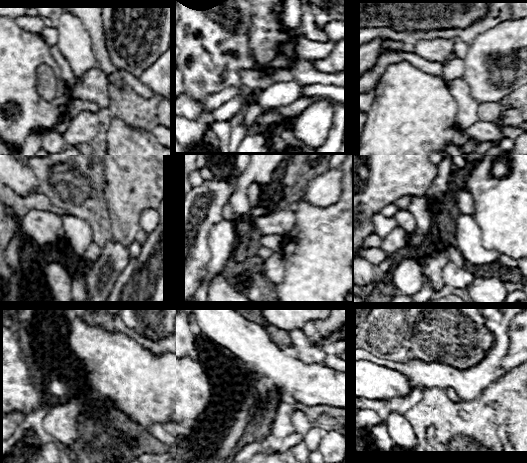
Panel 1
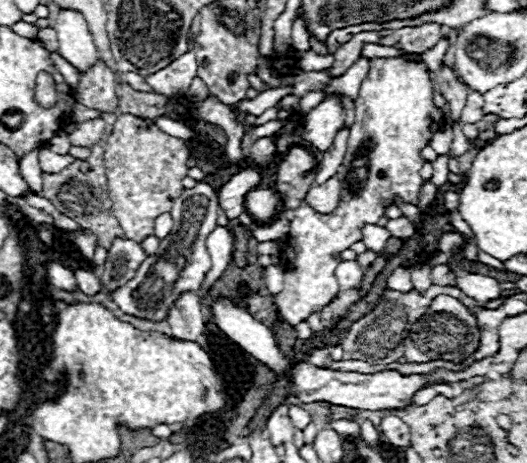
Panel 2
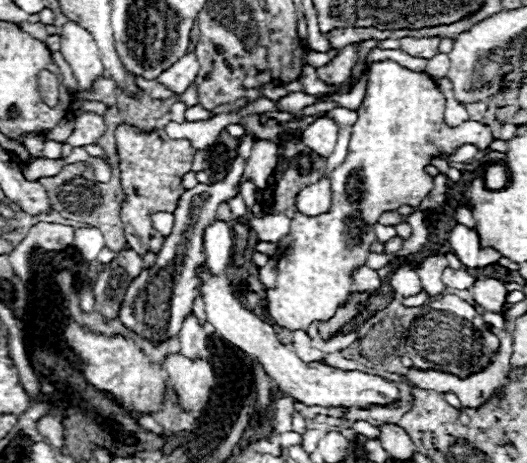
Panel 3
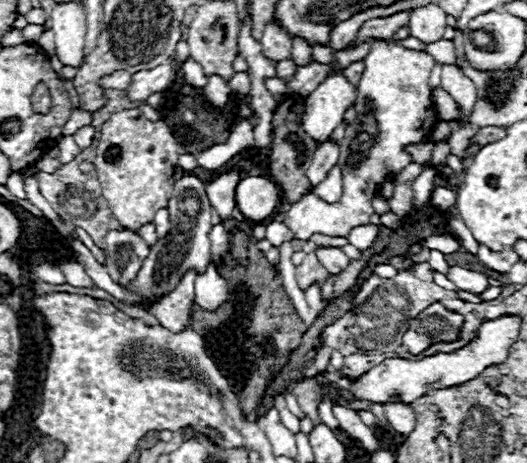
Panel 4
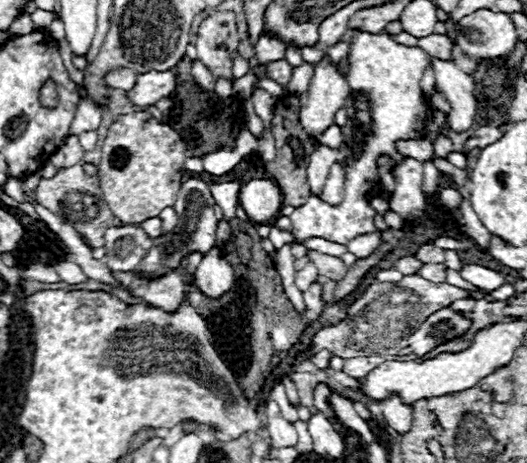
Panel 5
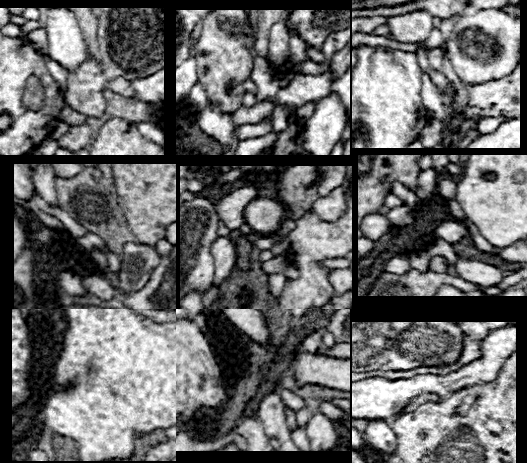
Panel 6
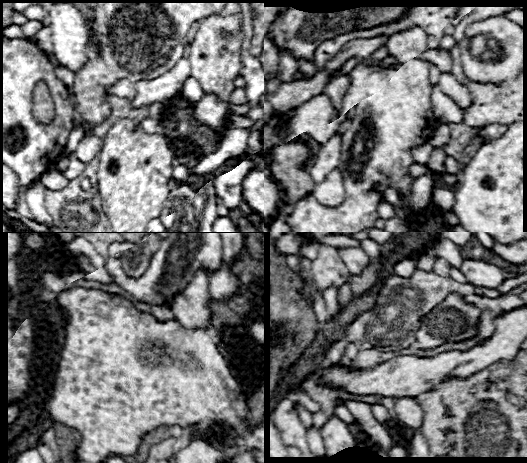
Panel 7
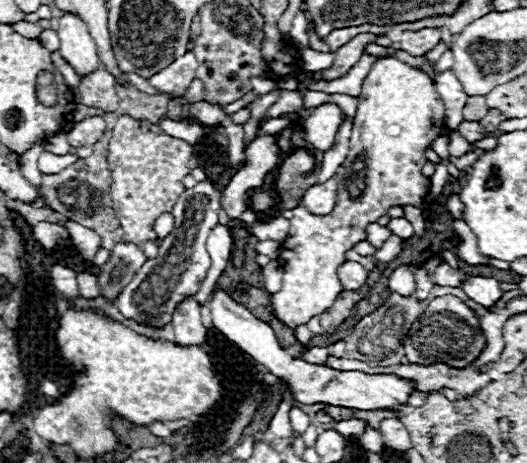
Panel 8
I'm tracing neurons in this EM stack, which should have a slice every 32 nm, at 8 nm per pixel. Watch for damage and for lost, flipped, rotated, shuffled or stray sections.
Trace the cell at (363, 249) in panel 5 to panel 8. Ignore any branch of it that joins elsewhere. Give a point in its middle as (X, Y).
(378, 235)

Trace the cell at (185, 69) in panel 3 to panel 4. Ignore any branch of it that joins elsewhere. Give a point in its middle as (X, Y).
(147, 83)

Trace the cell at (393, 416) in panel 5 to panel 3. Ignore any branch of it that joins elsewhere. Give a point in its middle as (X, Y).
(397, 444)

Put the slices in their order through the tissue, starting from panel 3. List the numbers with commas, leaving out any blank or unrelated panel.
3, 1, 8, 2, 6, 7, 4, 5

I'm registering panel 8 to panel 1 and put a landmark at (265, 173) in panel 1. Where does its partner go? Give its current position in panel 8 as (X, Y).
(259, 178)

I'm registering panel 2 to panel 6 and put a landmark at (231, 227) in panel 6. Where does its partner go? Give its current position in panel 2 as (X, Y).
(229, 217)

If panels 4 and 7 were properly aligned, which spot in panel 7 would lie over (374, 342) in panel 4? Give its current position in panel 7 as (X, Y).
(388, 338)

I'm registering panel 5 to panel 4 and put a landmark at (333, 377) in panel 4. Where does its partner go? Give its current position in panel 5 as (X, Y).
(332, 374)

